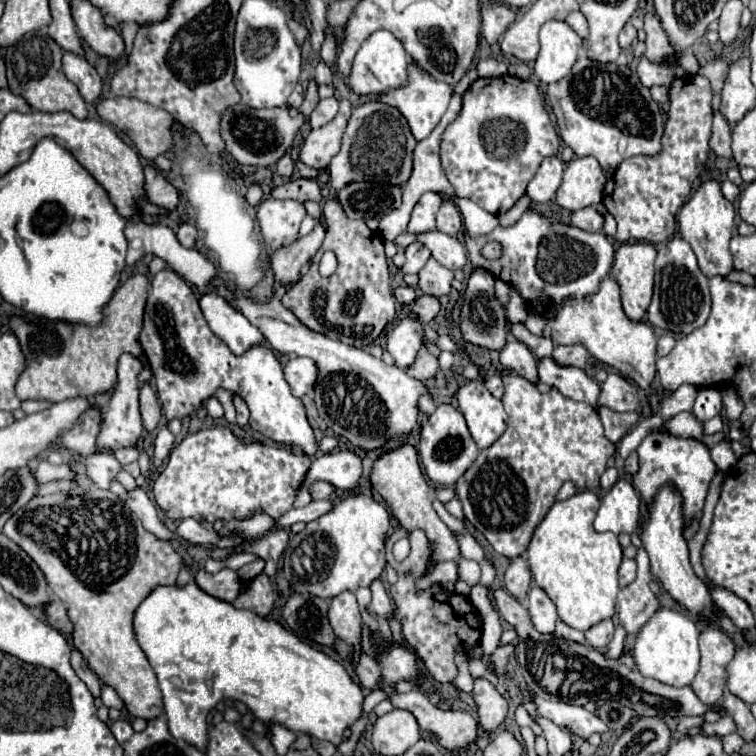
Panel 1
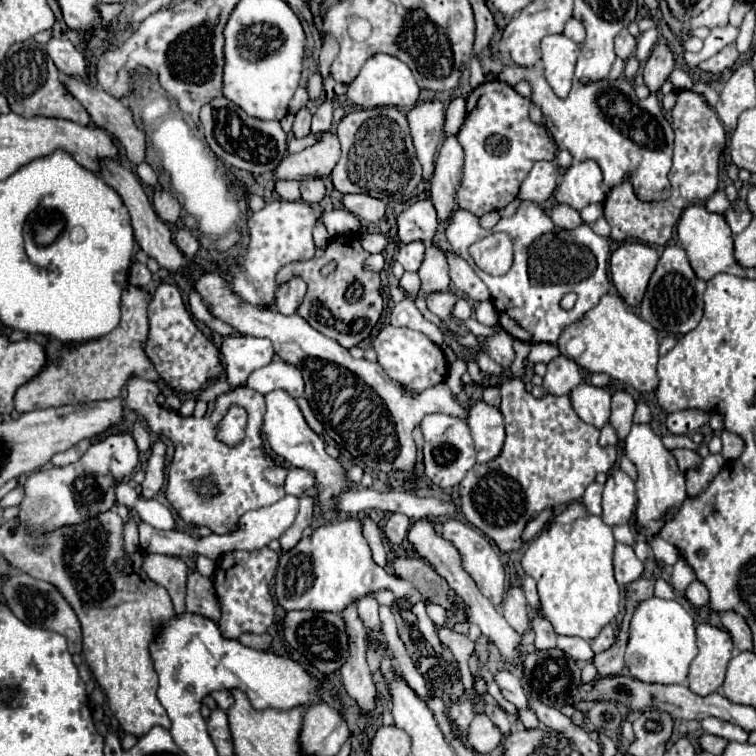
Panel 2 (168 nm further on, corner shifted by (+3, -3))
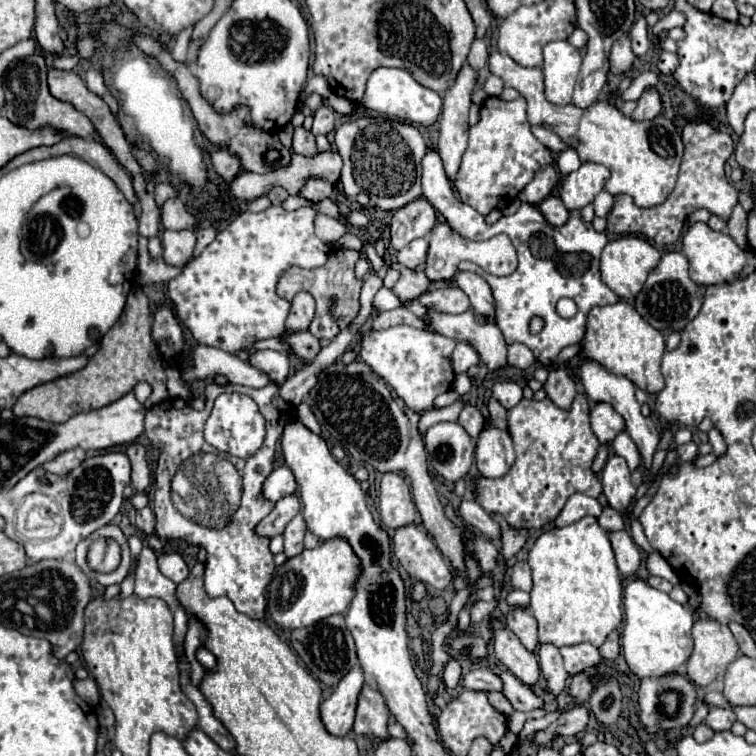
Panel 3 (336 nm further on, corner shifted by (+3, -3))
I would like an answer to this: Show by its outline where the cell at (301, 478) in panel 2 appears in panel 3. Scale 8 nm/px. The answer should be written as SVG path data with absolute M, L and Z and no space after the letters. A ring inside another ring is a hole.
M288 466L274 468L262 486L262 496L270 502L278 502L280 498L294 494L294 492L296 492L296 480Z

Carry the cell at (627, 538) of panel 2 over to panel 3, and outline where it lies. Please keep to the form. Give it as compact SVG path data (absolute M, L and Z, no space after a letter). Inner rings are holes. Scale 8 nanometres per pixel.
M606 506L596 520L608 532L614 532L614 530L622 530L624 528L624 522L622 522L620 512L614 512L614 508L610 508L610 506Z

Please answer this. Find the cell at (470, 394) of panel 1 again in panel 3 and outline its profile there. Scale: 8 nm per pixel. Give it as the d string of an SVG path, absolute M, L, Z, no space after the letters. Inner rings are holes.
M486 424L476 446L476 464L484 478L502 478L514 464L514 446L508 432Z

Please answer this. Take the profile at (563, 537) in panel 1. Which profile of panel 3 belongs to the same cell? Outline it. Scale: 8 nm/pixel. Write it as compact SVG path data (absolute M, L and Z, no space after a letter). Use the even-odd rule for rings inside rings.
M584 516L582 520L568 524L564 528L546 530L532 546L528 554L528 564L532 568L532 590L530 590L530 610L538 620L538 636L542 644L554 644L556 648L574 646L590 642L600 648L606 636L616 630L622 622L622 584L620 572L614 562L614 552L608 540L608 532L598 526L594 516Z

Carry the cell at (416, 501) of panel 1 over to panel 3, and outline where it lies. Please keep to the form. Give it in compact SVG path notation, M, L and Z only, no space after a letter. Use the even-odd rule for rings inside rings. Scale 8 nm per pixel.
M492 620L494 628L494 654L496 658L526 686L534 686L540 678L540 666L532 652L522 648L522 642L502 626L500 620Z

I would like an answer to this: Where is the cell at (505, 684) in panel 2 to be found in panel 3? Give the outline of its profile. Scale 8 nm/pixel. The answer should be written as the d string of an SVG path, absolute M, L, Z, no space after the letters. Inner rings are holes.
M480 668L464 674L462 684L466 690L484 690L484 692L502 690L502 682L494 674L490 674L488 670L480 670Z

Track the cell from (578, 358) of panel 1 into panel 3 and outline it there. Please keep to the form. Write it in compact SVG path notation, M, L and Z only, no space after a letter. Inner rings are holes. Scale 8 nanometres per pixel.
M550 368L544 390L546 390L548 398L558 408L570 410L570 406L574 402L574 396L576 396L576 384L574 384L574 380L568 376L568 372L564 368Z

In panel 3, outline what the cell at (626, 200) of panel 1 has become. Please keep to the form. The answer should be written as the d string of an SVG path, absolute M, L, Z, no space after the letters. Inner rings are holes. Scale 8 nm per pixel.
M690 122L684 126L682 132L682 142L684 142L684 158L678 174L678 182L668 196L668 200L660 206L654 208L638 208L632 204L632 200L624 194L616 196L614 208L608 214L608 232L614 234L642 234L648 240L656 244L674 244L682 230L688 214L692 214L698 208L706 208L710 214L720 216L724 222L730 220L732 208L738 204L738 190L728 184L726 174L724 174L724 164L734 152L734 142L728 134L716 132L710 124L706 122Z

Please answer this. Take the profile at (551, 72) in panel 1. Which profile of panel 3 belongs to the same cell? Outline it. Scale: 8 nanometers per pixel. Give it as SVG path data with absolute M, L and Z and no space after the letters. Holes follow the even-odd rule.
M558 40L544 46L544 90L552 104L566 106L572 102L580 64L582 56L570 42Z

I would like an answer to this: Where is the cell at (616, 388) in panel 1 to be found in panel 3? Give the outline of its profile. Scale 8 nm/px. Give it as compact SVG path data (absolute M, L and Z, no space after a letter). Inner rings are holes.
M620 432L620 434L616 436L616 440L614 440L612 448L614 448L614 452L616 452L618 456L626 458L626 462L628 462L628 468L630 468L632 472L634 472L636 468L640 468L640 464L642 464L640 452L638 452L636 444L632 442L632 438L630 438L626 432Z

